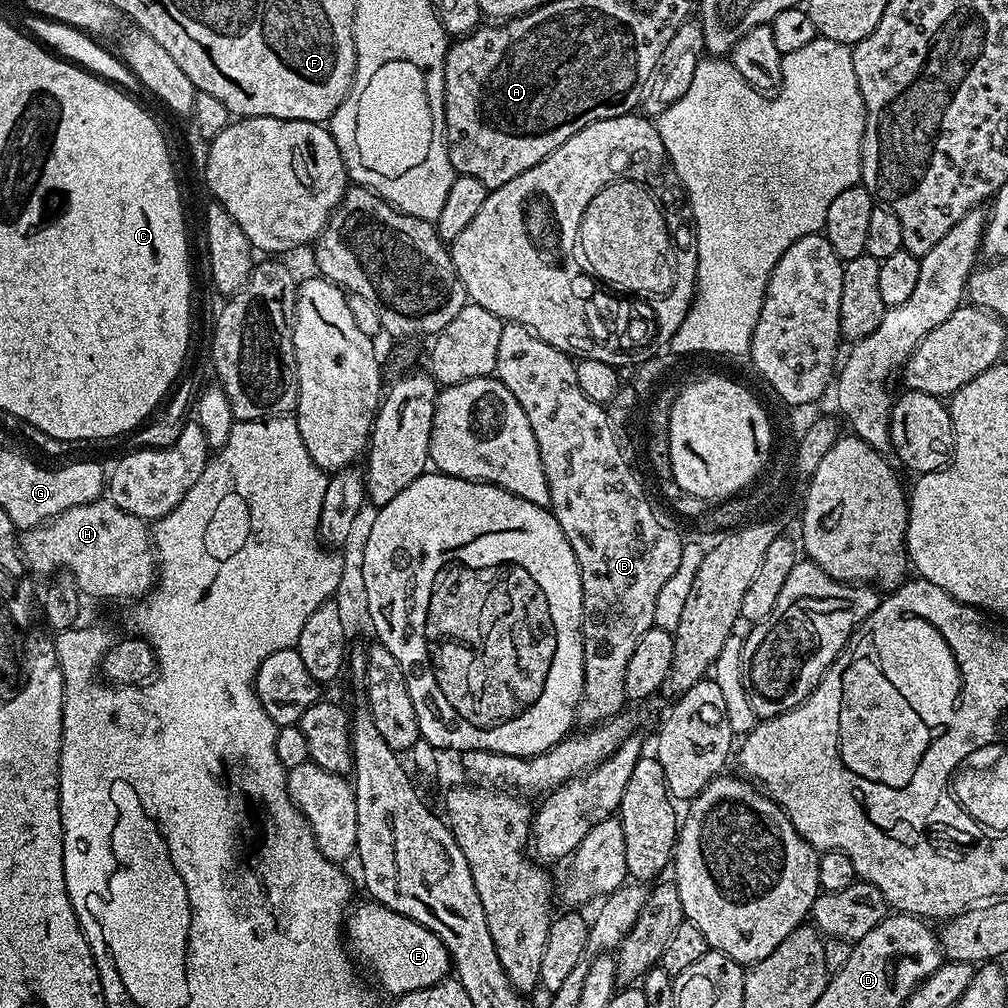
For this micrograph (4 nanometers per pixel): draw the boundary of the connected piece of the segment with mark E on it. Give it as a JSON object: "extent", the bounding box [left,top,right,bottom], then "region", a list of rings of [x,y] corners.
{"extent":[342,898,450,997],"region":[[[371,898],[353,903],[342,925],[342,936],[351,957],[369,972],[389,993],[389,997],[405,996],[408,992],[434,986],[450,972],[446,946],[426,926],[378,904]]]}

